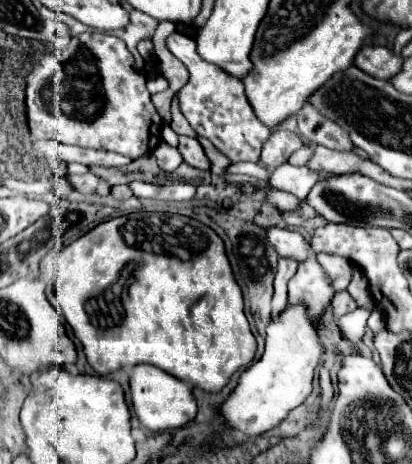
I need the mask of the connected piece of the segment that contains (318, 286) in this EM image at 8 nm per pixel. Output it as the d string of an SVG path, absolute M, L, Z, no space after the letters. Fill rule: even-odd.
M314 257L302 261L294 277L288 281L288 299L292 303L306 303L312 319L316 319L318 323L320 313L324 313L332 297L334 289L330 287L330 281L318 261Z

